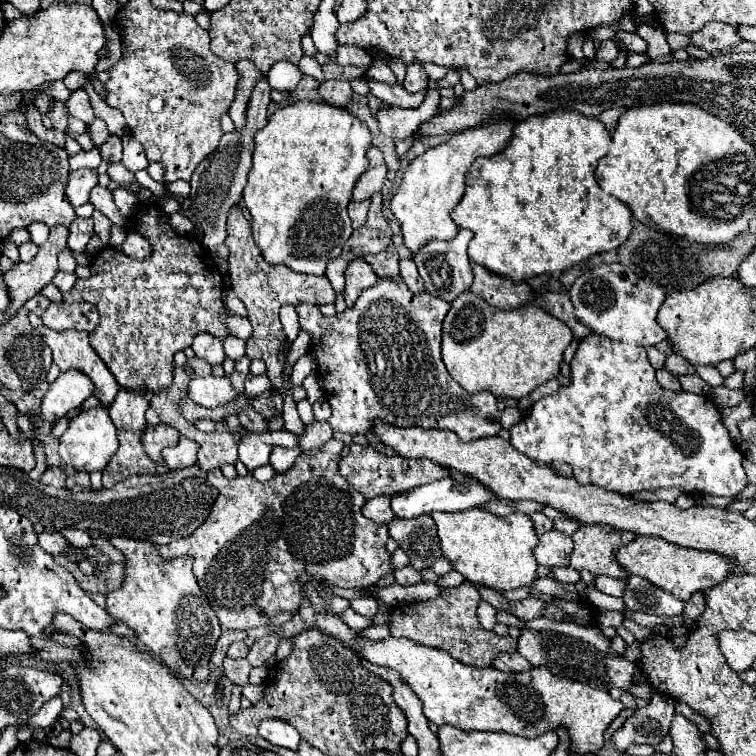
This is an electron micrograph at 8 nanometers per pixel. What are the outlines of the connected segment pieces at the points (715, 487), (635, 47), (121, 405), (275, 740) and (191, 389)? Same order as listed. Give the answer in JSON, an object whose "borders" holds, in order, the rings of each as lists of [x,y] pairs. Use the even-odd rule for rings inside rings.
{"borders":[[[[588,335],[588,337],[580,339],[578,351],[574,353],[574,357],[570,361],[570,383],[568,385],[560,385],[560,389],[556,393],[536,401],[532,405],[532,411],[518,425],[512,427],[510,441],[520,453],[528,455],[534,461],[540,461],[540,463],[546,463],[546,465],[550,465],[552,461],[568,463],[572,467],[572,471],[574,471],[574,479],[578,483],[582,483],[582,485],[592,483],[592,485],[598,485],[598,487],[602,487],[606,491],[618,491],[622,495],[634,495],[638,491],[652,491],[652,489],[662,489],[662,487],[684,487],[684,491],[690,493],[690,495],[708,493],[708,495],[718,495],[718,497],[734,497],[736,493],[740,493],[748,485],[746,473],[744,473],[744,467],[742,467],[742,453],[738,451],[736,443],[730,439],[728,429],[724,427],[718,407],[704,395],[688,393],[688,391],[674,393],[674,391],[664,389],[654,377],[654,367],[650,365],[644,347],[616,343],[616,341],[604,339],[602,335]]],[[[624,33],[624,35],[616,35],[616,39],[620,39],[620,41],[626,45],[628,51],[644,53],[644,51],[648,49],[648,43],[646,43],[640,35],[636,35],[636,33],[632,33],[632,35],[628,35],[628,33]]],[[[120,389],[108,411],[110,411],[110,419],[114,421],[116,429],[144,431],[146,429],[146,419],[144,419],[146,409],[148,409],[146,395],[140,395],[140,391]]],[[[266,719],[264,723],[260,723],[258,729],[260,729],[260,737],[270,741],[272,745],[298,751],[300,735],[290,723],[284,723],[280,719]]],[[[208,375],[206,379],[192,379],[192,383],[188,385],[188,397],[202,407],[220,407],[232,403],[236,399],[236,391],[230,377]]]]}

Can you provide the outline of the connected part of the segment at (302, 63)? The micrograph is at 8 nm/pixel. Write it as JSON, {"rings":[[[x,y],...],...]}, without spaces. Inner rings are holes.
{"rings":[[[304,55],[304,59],[300,59],[296,67],[298,67],[298,69],[304,73],[304,75],[314,77],[314,79],[318,81],[318,85],[326,81],[326,79],[324,79],[324,73],[322,73],[322,67],[318,65],[318,61],[316,61],[314,57],[306,57],[306,55]]]}

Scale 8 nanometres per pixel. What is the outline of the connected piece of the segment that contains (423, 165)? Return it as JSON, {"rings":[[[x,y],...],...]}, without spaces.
{"rings":[[[494,119],[494,123],[478,125],[474,129],[466,129],[462,133],[452,135],[452,139],[444,145],[428,149],[420,157],[416,157],[402,175],[402,183],[390,201],[390,211],[400,223],[404,245],[416,255],[426,243],[438,241],[452,241],[458,233],[456,223],[452,223],[448,211],[452,211],[454,203],[460,201],[466,187],[466,173],[474,159],[490,157],[502,151],[508,145],[512,135],[514,121],[510,119]]]}

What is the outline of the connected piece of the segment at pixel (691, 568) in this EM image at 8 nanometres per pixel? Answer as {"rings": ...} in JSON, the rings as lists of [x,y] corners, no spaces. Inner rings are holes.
{"rings":[[[636,537],[628,545],[622,545],[616,553],[616,559],[620,567],[630,573],[648,579],[656,587],[676,595],[682,601],[688,601],[692,593],[704,591],[708,587],[714,587],[722,583],[732,571],[732,563],[724,559],[722,555],[712,555],[710,551],[696,551],[696,549],[686,549],[686,547],[676,547],[672,543],[664,543],[664,539],[656,537]]]}

